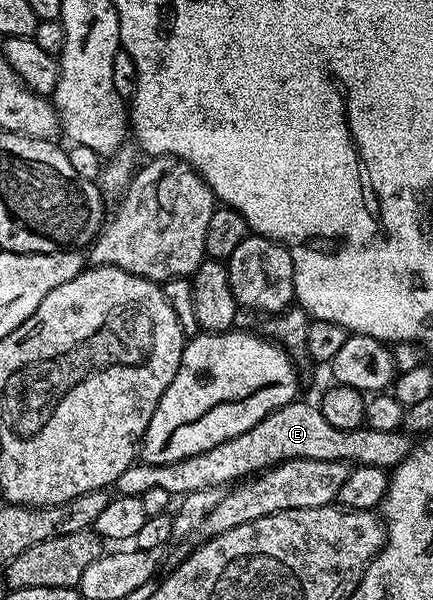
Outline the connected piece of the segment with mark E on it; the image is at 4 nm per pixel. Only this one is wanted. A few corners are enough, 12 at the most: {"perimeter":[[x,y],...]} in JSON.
{"perimeter":[[293,401],[206,453],[137,461],[121,495],[227,488],[286,459],[395,469],[403,430],[334,429]]}

